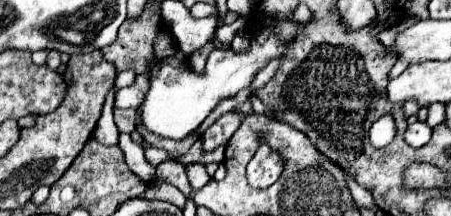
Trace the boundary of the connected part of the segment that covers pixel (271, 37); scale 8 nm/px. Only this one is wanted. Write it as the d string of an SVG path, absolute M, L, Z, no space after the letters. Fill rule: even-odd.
M290 21L274 29L268 27L262 33L258 33L252 39L252 47L246 53L224 55L226 53L224 49L214 49L208 55L204 75L182 68L184 62L180 60L186 59L186 56L178 50L175 55L162 60L150 71L150 89L142 103L142 123L146 125L148 131L160 137L184 139L186 135L194 133L200 127L200 123L210 115L210 111L222 99L234 97L240 89L250 87L250 81L254 79L256 71L262 69L272 57L280 57L288 41L294 39L296 31L298 23Z

